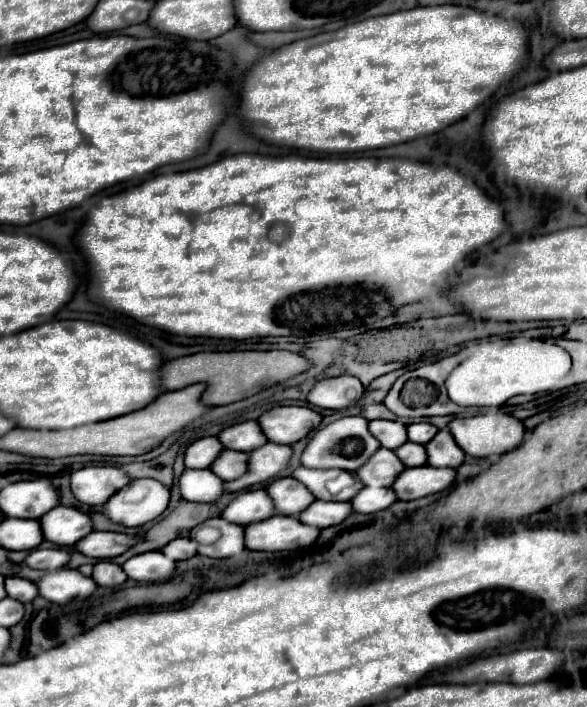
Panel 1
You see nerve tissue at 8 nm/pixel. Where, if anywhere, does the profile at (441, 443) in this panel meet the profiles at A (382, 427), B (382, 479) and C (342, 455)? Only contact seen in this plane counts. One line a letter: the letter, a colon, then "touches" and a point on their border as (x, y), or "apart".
A: apart
B: apart
C: apart

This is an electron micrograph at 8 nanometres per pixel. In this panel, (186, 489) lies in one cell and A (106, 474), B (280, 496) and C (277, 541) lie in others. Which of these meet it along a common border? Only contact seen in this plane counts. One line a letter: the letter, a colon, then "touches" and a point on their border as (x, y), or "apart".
A: apart
B: apart
C: apart

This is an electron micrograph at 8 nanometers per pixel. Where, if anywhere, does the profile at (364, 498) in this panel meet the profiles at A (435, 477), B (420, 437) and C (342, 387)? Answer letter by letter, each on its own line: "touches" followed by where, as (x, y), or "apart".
A: touches (394, 492)
B: apart
C: apart

